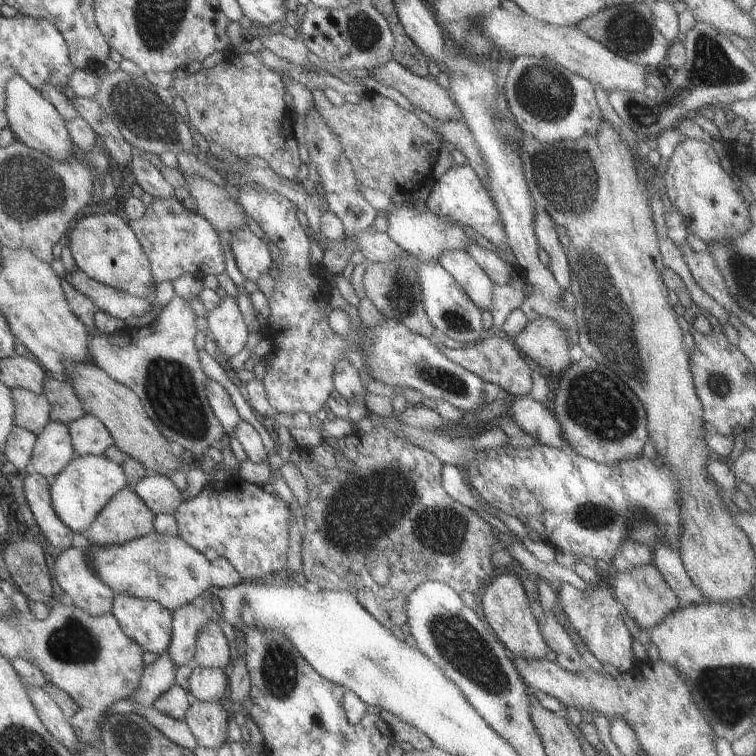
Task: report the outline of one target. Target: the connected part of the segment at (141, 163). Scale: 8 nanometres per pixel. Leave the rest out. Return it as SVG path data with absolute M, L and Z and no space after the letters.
M133 155L128 167L136 176L137 183L144 192L148 192L153 197L174 197L174 186L164 178L160 169L156 168L152 162L138 155Z

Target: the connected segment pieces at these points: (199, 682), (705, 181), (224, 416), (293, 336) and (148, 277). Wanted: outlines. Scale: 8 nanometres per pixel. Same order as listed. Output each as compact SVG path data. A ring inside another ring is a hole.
M195 666L189 676L189 692L198 701L221 701L226 697L226 669Z
M684 139L670 155L663 180L671 205L682 215L689 234L698 236L707 244L736 238L751 227L749 204L736 189L737 183L732 174L728 174L720 165L712 143Z
M208 378L205 382L205 389L213 413L224 427L225 434L232 436L241 418L238 416L226 388L214 379Z
M248 185L238 189L238 204L250 218L256 220L266 236L280 249L280 256L282 256L280 266L277 266L280 278L275 281L273 291L266 297L271 314L262 334L264 339L270 342L271 350L264 358L266 370L261 381L266 389L272 410L289 413L304 411L311 415L318 412L327 402L334 389L332 380L334 365L346 358L346 352L351 352L352 348L344 335L334 333L328 325L328 313L332 305L328 306L316 298L322 286L322 276L318 272L322 266L310 263L312 240L307 235L307 230L304 230L296 219L297 206L289 198L275 192L265 191L260 187Z
M111 212L78 217L67 234L70 250L78 269L96 282L144 297L156 290L150 261L126 220Z

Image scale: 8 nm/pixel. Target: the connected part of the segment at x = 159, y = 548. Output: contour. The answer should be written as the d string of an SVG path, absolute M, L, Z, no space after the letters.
M154 530L121 545L90 547L86 544L86 548L91 566L116 595L152 599L171 611L192 602L213 584L209 571L211 562L179 536L163 535Z

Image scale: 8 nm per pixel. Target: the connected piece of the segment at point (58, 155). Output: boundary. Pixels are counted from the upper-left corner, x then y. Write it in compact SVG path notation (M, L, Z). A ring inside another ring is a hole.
M14 75L5 86L5 110L14 138L27 147L39 150L53 159L64 160L74 156L67 121L49 101L45 93L30 86L21 76Z

